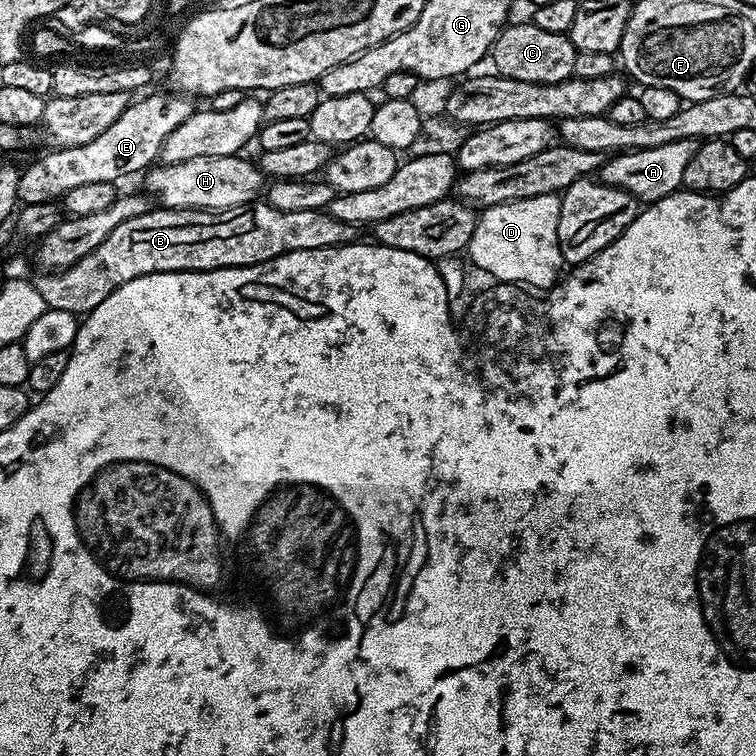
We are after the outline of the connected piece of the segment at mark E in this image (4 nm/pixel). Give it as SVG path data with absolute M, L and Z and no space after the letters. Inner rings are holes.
M187 95L148 96L145 100L133 99L127 110L120 115L114 126L109 126L94 138L94 142L60 146L57 152L48 152L40 156L27 169L20 173L18 194L24 204L59 201L65 193L74 190L74 186L87 186L90 182L120 182L123 176L143 173L157 163L162 146L170 134L194 110L194 104Z

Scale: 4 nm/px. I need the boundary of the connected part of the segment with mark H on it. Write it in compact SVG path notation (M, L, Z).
M243 155L211 156L210 158L190 158L181 164L164 164L151 169L143 177L149 193L160 196L159 203L165 208L242 208L253 203L266 183L266 177L255 163L243 160Z

